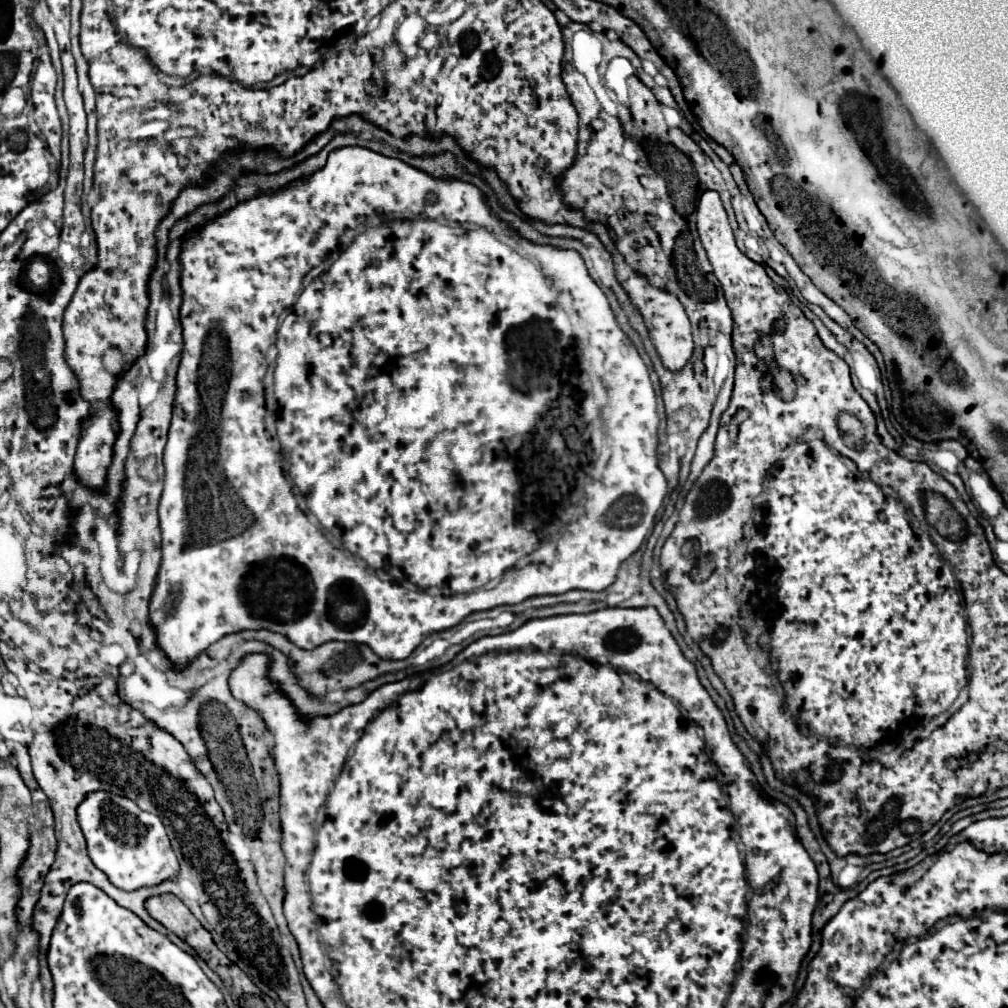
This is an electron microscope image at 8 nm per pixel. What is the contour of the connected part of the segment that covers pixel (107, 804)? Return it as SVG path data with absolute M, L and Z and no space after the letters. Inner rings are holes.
M105 790L87 794L77 806L77 822L85 836L89 858L117 888L137 890L141 886L155 886L175 876L179 870L161 818L141 810L127 796Z

